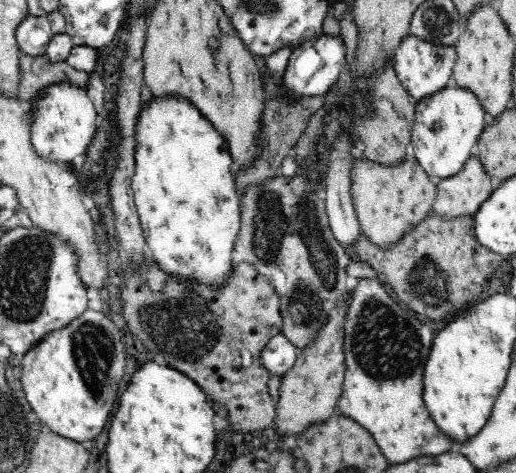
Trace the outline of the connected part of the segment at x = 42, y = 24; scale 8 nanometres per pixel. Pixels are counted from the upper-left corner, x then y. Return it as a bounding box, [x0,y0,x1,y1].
[16,16,53,56]

